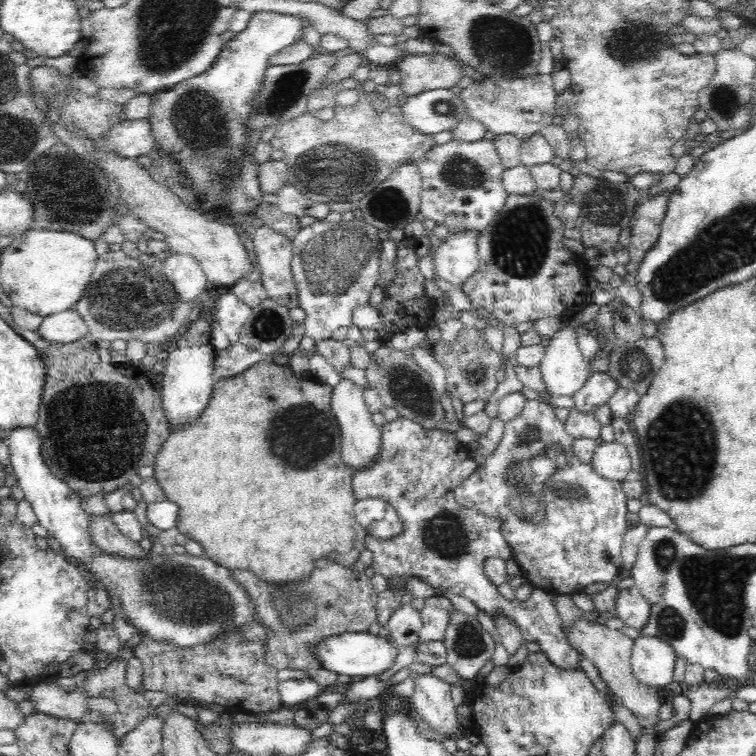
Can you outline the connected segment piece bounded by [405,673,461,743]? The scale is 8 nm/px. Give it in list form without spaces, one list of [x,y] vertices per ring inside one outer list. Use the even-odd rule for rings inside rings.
[[[430,673],[414,675],[414,679],[415,687],[413,694],[405,696],[408,698],[408,708],[410,708],[412,714],[418,720],[424,720],[426,724],[429,724],[431,728],[445,737],[442,739],[442,743],[444,740],[454,736],[461,728],[461,724],[457,719],[457,706],[454,705],[452,697],[450,697],[450,688],[452,688],[452,686],[443,682],[440,678],[432,676]]]

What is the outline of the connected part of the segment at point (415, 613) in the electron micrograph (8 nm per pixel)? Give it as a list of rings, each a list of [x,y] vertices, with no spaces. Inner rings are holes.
[[[402,604],[387,624],[393,643],[399,648],[415,645],[423,626],[419,611],[411,604]]]

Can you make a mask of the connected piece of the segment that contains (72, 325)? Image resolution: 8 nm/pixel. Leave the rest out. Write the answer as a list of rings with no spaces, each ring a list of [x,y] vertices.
[[[73,308],[43,317],[37,331],[44,340],[51,343],[68,344],[86,336],[89,328]]]

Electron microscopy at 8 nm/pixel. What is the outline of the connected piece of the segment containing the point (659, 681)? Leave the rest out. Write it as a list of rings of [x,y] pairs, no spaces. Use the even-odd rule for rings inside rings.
[[[642,634],[636,638],[631,666],[637,682],[644,686],[666,687],[673,682],[675,662],[670,644],[643,637]]]

